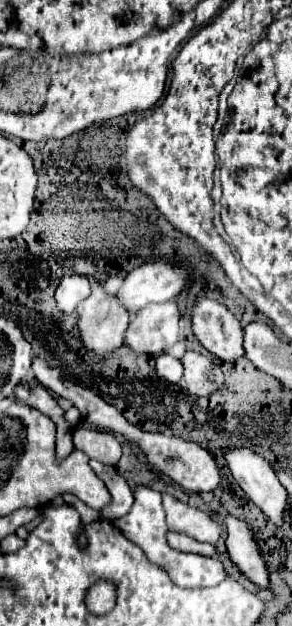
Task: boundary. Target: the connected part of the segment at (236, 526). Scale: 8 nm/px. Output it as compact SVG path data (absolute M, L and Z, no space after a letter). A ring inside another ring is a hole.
M227 516L225 518L227 524L227 554L231 558L231 562L239 568L239 572L243 576L247 576L257 588L267 588L269 586L269 578L267 578L267 566L259 554L259 548L253 540L253 532L247 528L247 524Z

